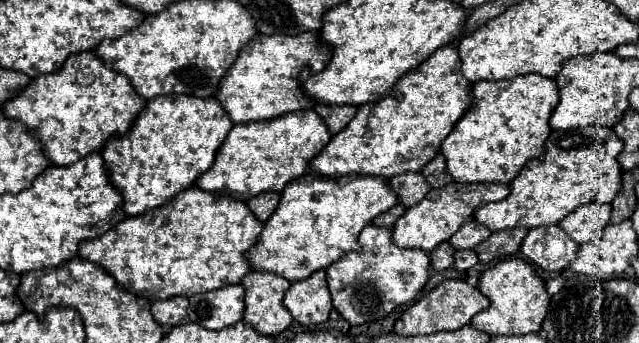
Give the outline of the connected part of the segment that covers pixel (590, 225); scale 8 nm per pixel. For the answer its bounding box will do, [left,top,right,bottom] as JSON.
[559,203,611,243]

